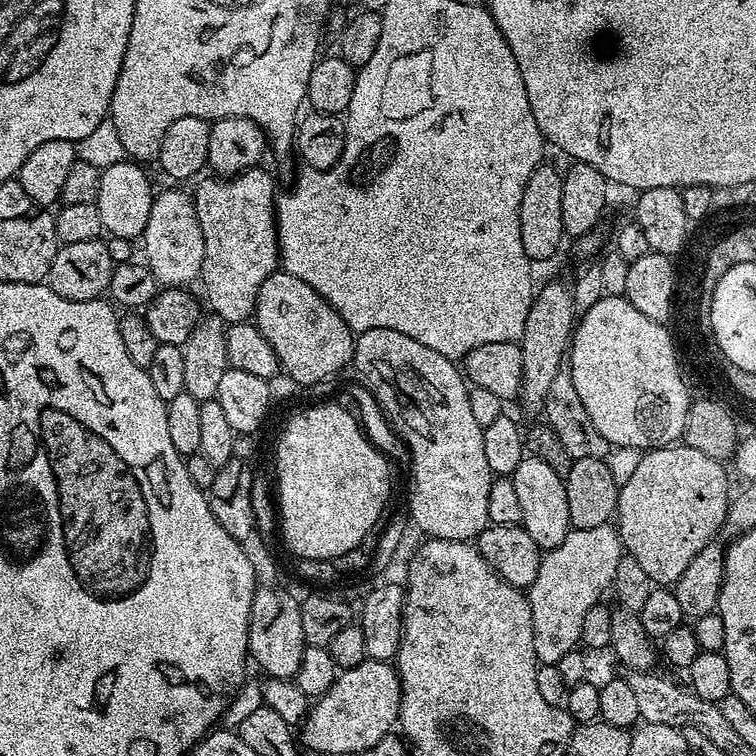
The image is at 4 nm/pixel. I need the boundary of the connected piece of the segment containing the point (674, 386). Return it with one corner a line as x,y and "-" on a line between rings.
606,294
579,317
570,341
570,367
574,390
578,390
590,422
610,446
651,450
675,445
683,437
690,395
680,373
677,343
667,328
646,318
642,310
634,310
623,296

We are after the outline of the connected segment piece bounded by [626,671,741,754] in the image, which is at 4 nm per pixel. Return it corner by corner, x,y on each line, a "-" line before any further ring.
629,671
626,676
628,685
634,689
634,694
638,694
638,710
643,723
661,724
681,730
697,728
702,730
702,734
706,734
706,738
710,738
710,742
714,742
714,746
721,748
725,754
732,754
735,748
741,747
738,734
734,734
730,722
726,722
719,704
711,704
698,698
692,693
691,687
678,688
672,681
663,680
662,677
656,675
655,671

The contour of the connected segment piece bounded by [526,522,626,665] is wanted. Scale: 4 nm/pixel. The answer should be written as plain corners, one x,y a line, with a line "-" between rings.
615,523
569,530
562,546
547,549
540,557
538,578
526,590
532,625
534,650
540,664
554,664
580,644
582,621
590,606
601,603
604,591
612,588
618,562
626,555

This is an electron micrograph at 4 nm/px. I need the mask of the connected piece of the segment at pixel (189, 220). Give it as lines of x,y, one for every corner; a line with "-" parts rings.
168,186
165,192
157,191
152,197
150,222
142,237
144,256
148,269
154,274
157,285
164,288
183,288
195,285
200,278
204,243
202,226
198,226
196,201
191,195
179,192
179,187

